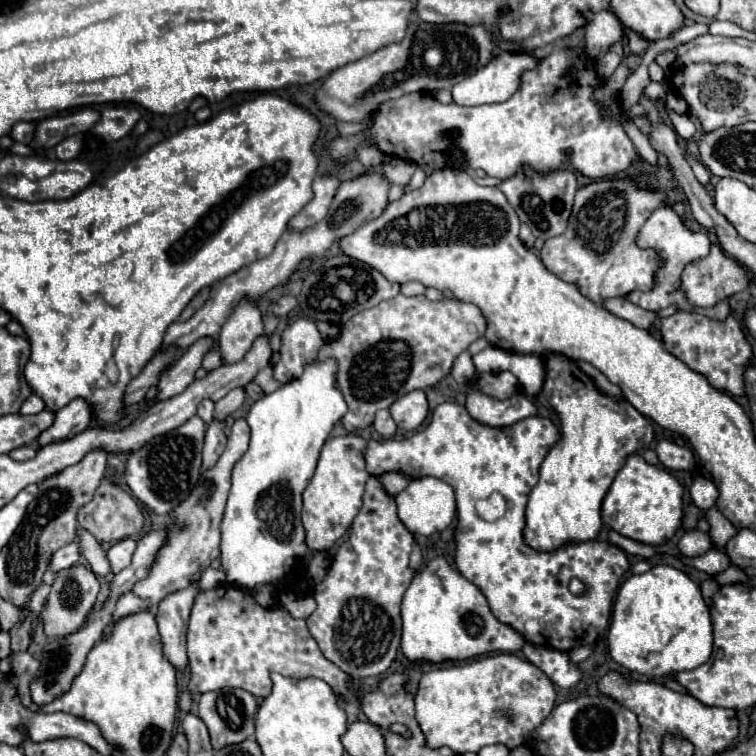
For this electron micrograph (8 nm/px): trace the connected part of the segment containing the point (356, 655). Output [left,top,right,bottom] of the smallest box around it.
[306,476,422,678]

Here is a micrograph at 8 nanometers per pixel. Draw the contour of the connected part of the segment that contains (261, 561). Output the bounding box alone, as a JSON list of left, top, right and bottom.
[220,358,348,590]

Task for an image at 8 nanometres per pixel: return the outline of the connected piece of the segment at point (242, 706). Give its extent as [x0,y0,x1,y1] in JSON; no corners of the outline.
[198,690,258,750]

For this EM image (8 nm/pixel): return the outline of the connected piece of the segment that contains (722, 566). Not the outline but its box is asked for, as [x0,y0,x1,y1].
[682,550,730,576]

